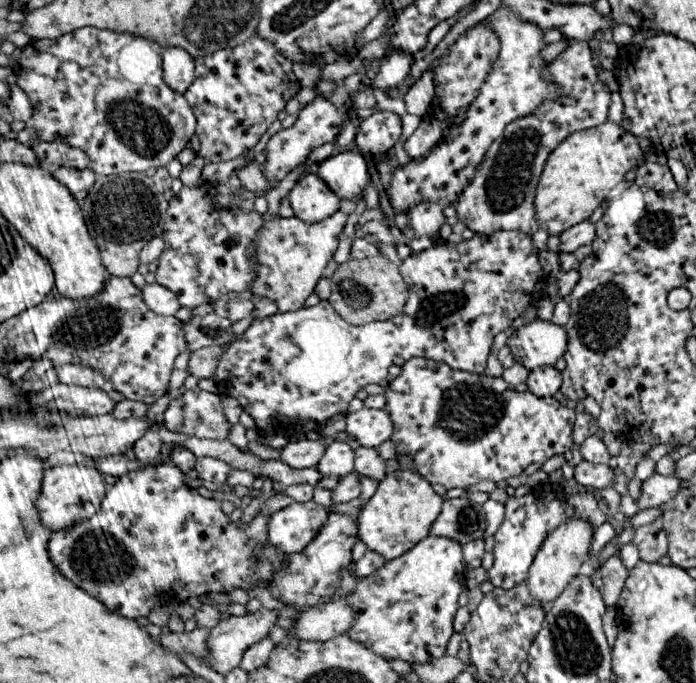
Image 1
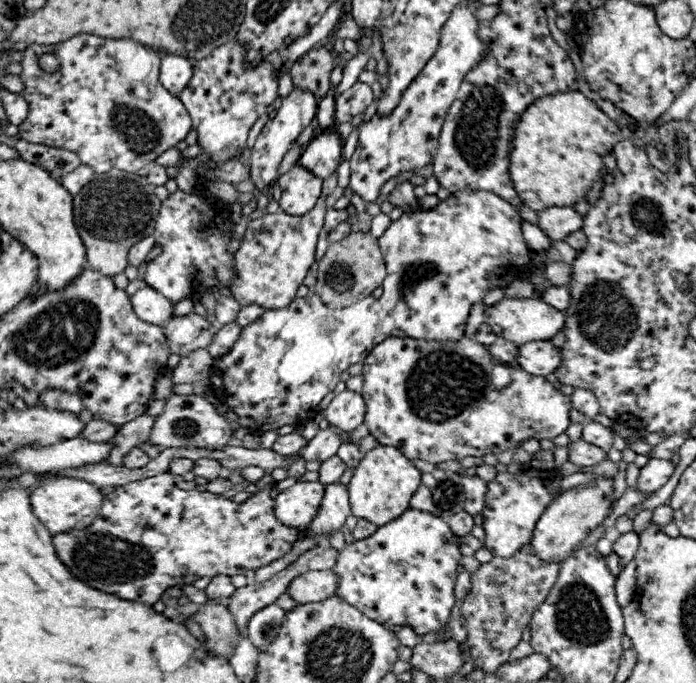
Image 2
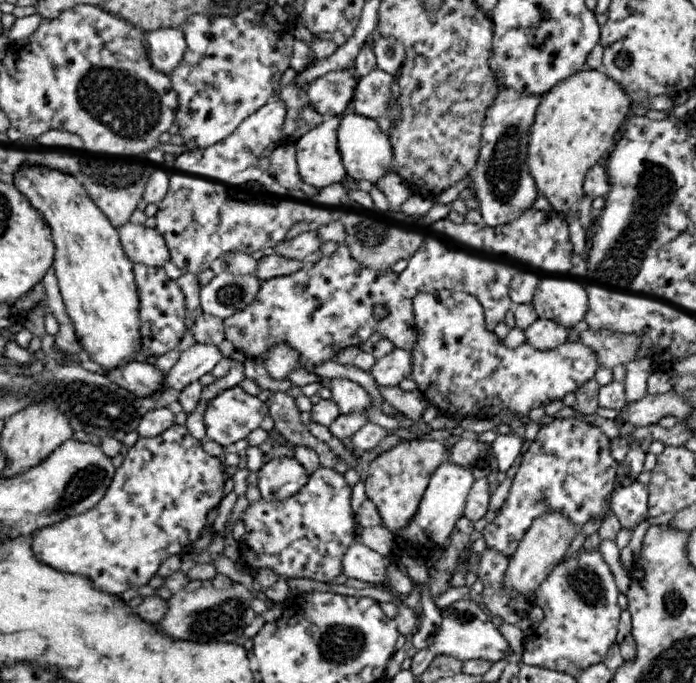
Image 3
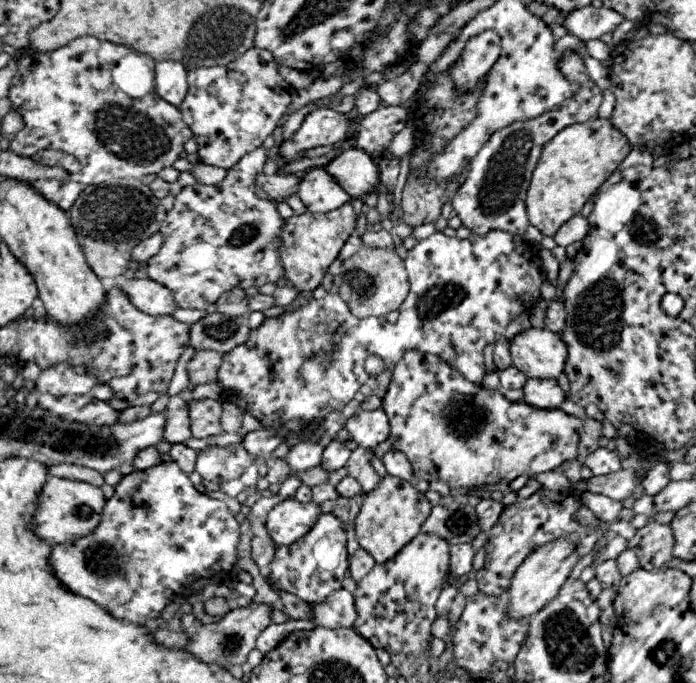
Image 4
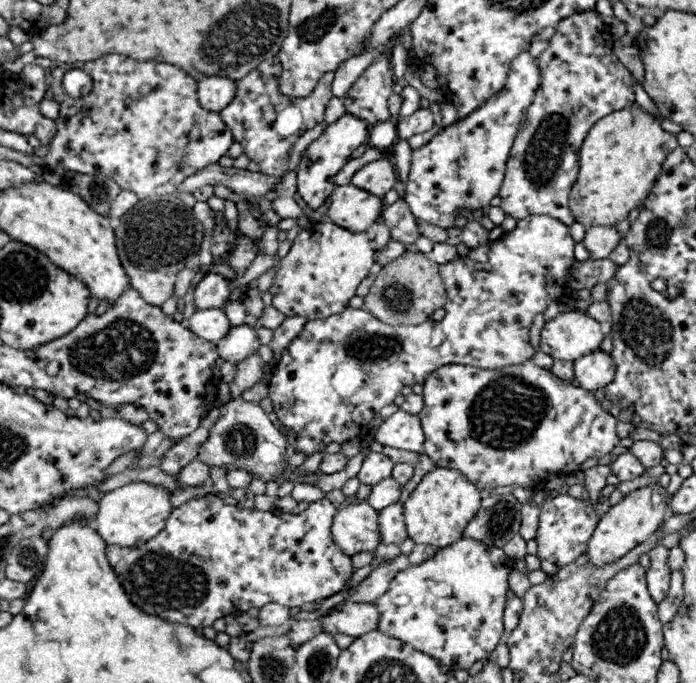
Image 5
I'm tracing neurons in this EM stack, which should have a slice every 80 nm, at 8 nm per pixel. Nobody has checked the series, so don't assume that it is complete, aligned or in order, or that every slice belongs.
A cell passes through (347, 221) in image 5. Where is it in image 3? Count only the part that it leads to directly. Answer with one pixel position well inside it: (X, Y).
(319, 163)

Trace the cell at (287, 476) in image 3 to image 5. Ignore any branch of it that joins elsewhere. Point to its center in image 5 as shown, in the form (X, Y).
(355, 529)

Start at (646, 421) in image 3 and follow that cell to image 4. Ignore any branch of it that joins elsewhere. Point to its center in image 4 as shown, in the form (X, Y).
(617, 486)

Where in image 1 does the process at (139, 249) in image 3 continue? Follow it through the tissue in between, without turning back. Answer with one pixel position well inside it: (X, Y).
(159, 300)

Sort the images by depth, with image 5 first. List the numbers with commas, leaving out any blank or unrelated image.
5, 2, 1, 4, 3

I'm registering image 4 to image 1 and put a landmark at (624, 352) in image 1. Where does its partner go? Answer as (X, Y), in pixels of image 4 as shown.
(628, 363)

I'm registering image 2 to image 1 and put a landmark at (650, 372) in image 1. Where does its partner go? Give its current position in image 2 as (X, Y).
(656, 362)

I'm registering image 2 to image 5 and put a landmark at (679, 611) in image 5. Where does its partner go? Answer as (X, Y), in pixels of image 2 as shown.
(640, 594)

